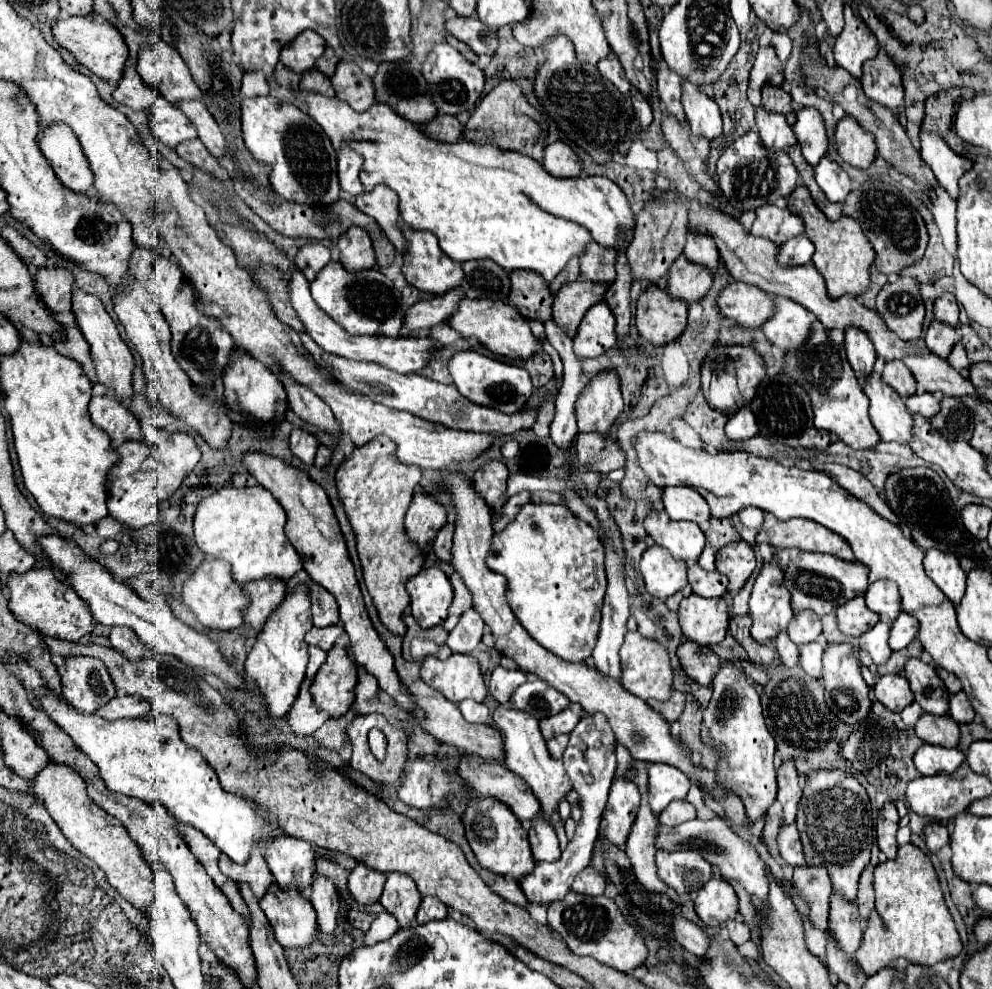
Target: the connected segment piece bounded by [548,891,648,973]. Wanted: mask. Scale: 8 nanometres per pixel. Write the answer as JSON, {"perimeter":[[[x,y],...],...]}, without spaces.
{"perimeter":[[[570,891],[562,901],[554,901],[548,905],[548,927],[566,941],[572,953],[594,957],[596,961],[624,973],[640,967],[648,955],[642,937],[634,937],[634,933],[630,933],[630,929],[622,925],[622,911],[618,909],[616,901],[604,895],[588,897]]]}

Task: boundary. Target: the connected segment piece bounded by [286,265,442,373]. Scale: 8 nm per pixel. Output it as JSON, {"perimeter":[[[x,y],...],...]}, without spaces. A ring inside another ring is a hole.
{"perimeter":[[[294,265],[290,279],[288,279],[288,299],[290,305],[294,307],[298,319],[304,323],[306,333],[314,339],[316,345],[320,345],[324,351],[328,353],[338,353],[342,357],[354,357],[358,361],[378,361],[380,365],[386,365],[394,371],[402,371],[402,373],[416,373],[420,371],[430,357],[432,349],[440,349],[442,343],[432,343],[428,337],[398,337],[398,341],[390,341],[390,337],[350,337],[342,327],[334,325],[334,321],[330,321],[330,317],[326,317],[326,313],[322,313],[322,309],[318,309],[318,305],[314,305],[314,299],[310,295],[310,283],[304,277],[302,269],[298,265]]]}

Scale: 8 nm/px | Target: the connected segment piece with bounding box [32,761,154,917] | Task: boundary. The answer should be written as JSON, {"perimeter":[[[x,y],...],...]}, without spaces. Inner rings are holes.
{"perimeter":[[[48,763],[42,773],[32,781],[32,791],[44,801],[46,811],[58,823],[64,837],[88,859],[92,859],[106,875],[106,881],[128,901],[132,903],[142,917],[146,917],[148,905],[154,899],[154,873],[150,865],[146,865],[138,845],[130,841],[126,829],[118,823],[118,819],[110,817],[102,811],[86,793],[86,783],[82,777],[70,767],[62,767],[56,763]]]}

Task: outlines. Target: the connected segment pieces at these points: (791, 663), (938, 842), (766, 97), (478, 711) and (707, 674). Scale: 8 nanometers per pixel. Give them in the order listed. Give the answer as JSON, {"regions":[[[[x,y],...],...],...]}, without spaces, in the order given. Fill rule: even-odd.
{"regions":[[[[780,633],[776,637],[776,649],[780,653],[780,661],[786,669],[792,669],[800,663],[800,657],[798,657],[798,647],[790,641],[788,633]]],[[[932,823],[932,825],[924,827],[924,841],[926,841],[926,847],[930,853],[938,853],[950,841],[948,829],[942,823]]],[[[772,85],[762,87],[762,109],[784,115],[788,125],[794,125],[794,121],[796,121],[796,115],[790,105],[790,95],[780,87],[772,87]]],[[[462,701],[460,705],[460,711],[464,715],[464,719],[468,723],[486,723],[488,717],[490,717],[490,711],[484,703],[476,703],[476,701]]],[[[686,641],[678,649],[678,657],[688,677],[698,681],[702,687],[710,687],[714,673],[718,673],[720,669],[720,659],[708,647],[700,647],[692,641]]]]}

